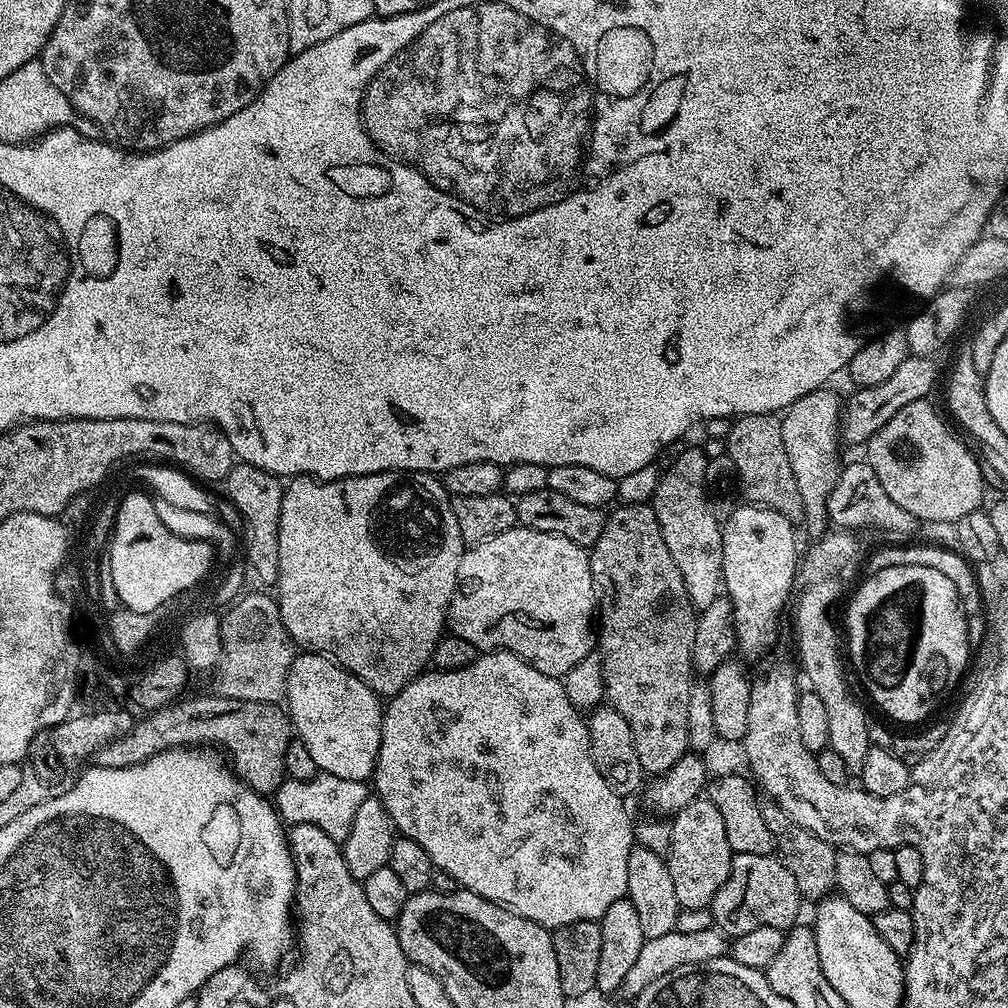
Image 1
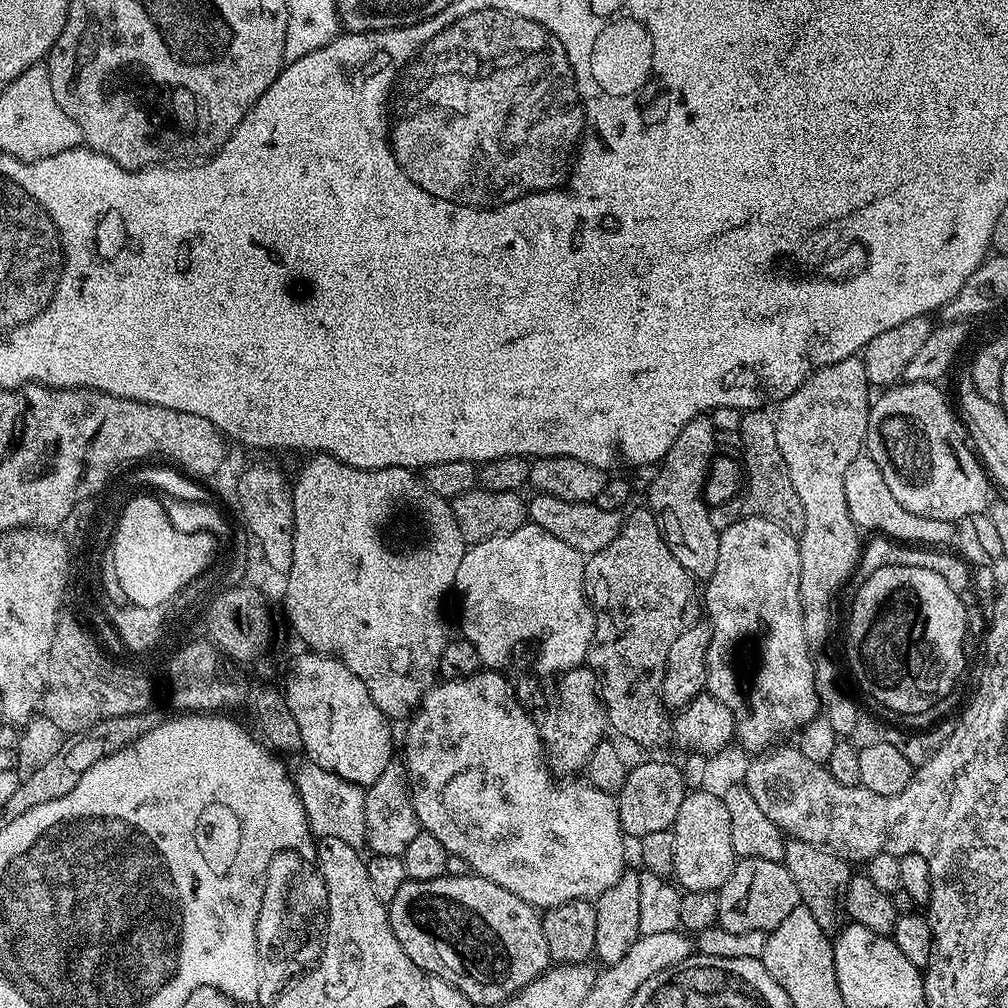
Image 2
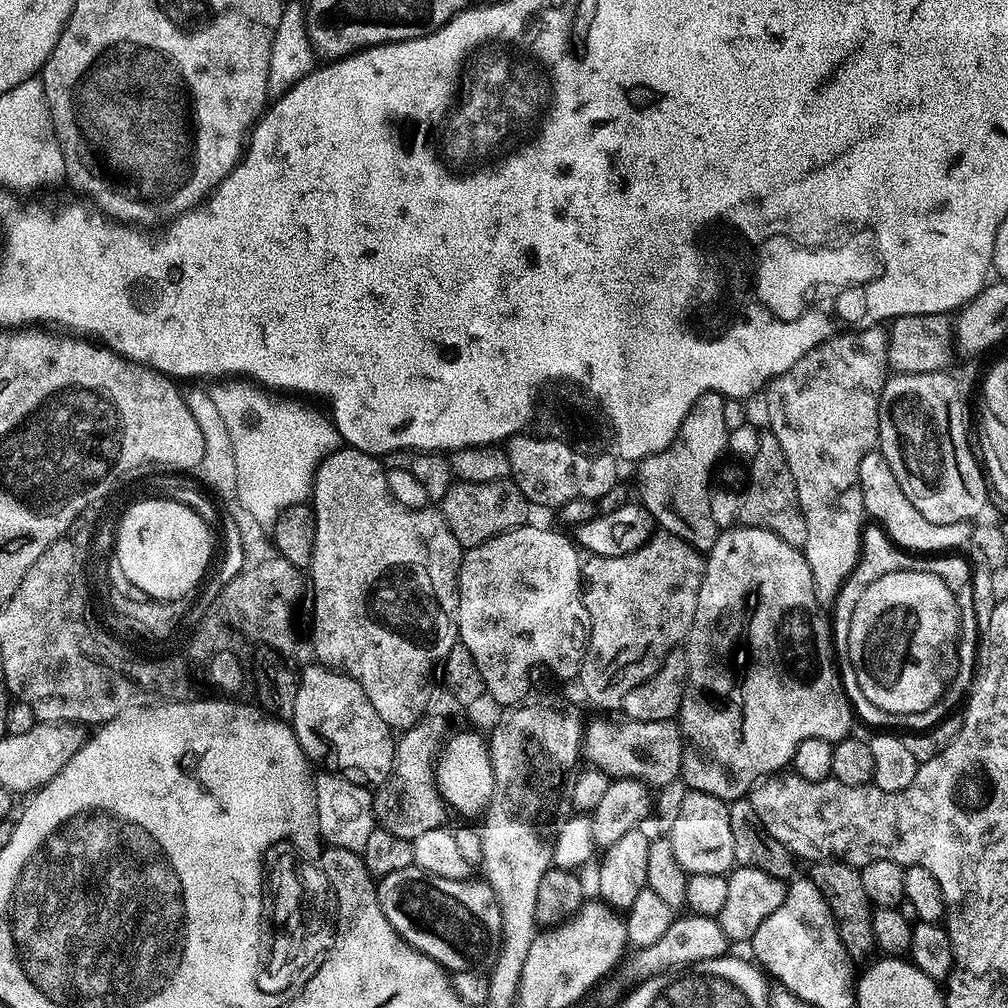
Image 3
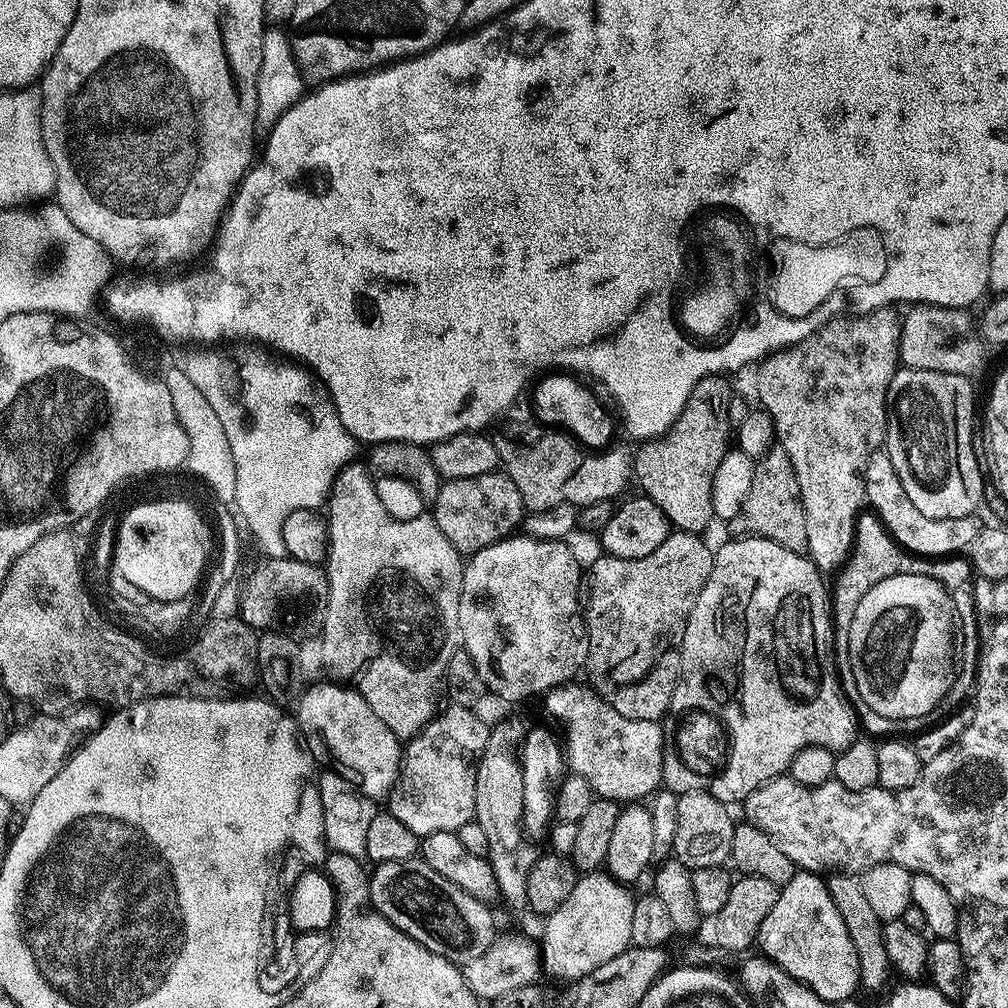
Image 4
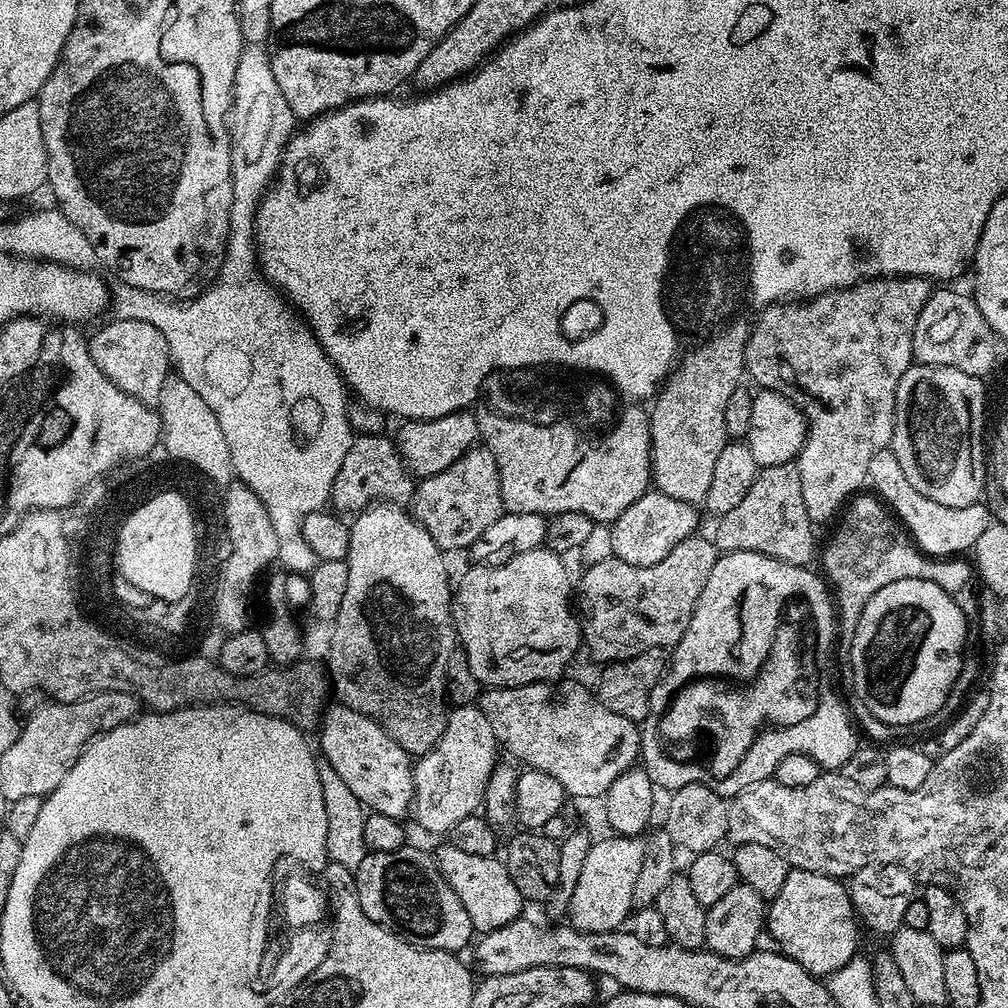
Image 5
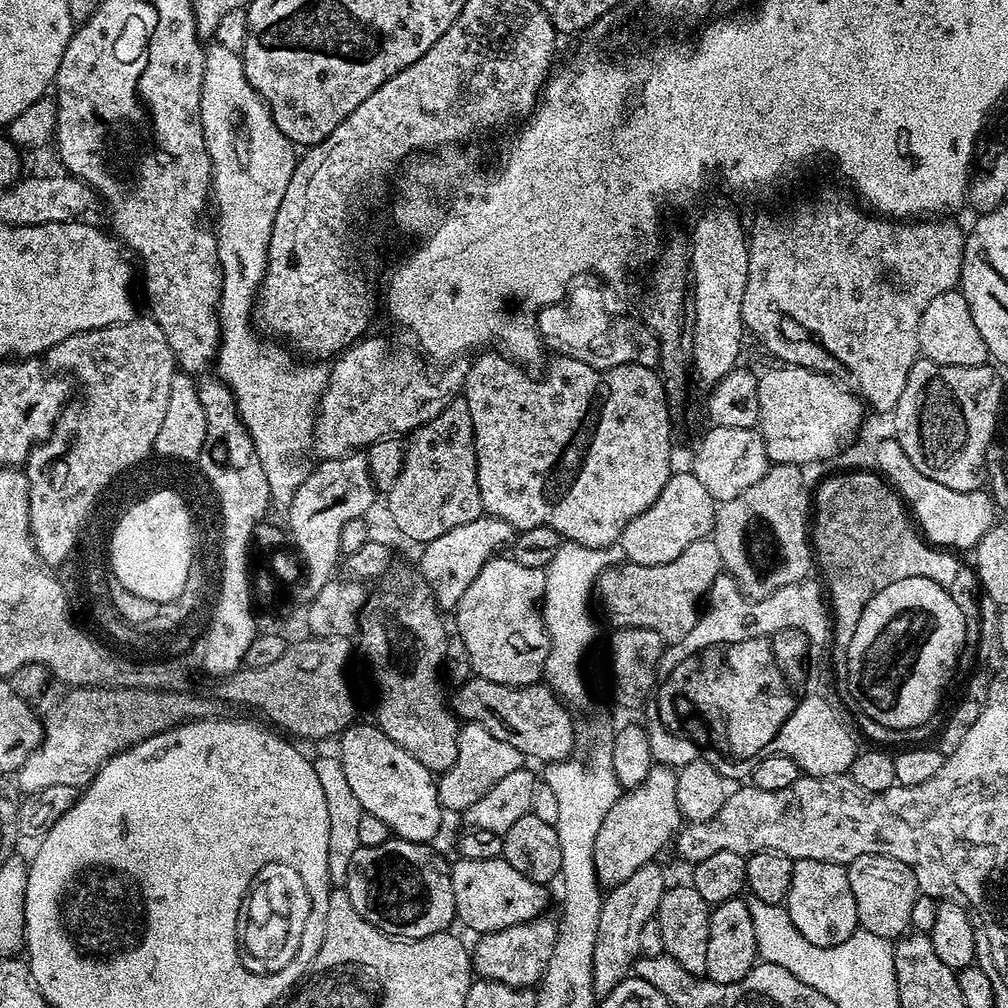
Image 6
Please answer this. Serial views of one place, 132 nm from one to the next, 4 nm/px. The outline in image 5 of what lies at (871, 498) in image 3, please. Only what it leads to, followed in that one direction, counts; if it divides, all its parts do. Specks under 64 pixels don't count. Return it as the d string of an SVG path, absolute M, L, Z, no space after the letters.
M891 447L878 450L878 454L870 458L867 483L872 484L871 491L888 505L907 529L916 547L933 558L952 558L964 554L967 548L968 551L975 549L978 534L982 534L990 522L990 513L983 503L951 508L934 502L934 498L926 498L926 494L918 494L918 490L906 482L906 474L902 474L902 465Z

